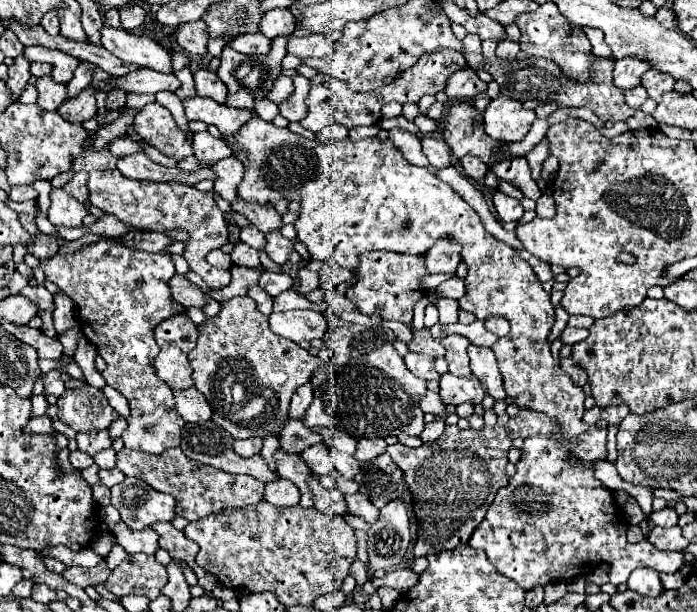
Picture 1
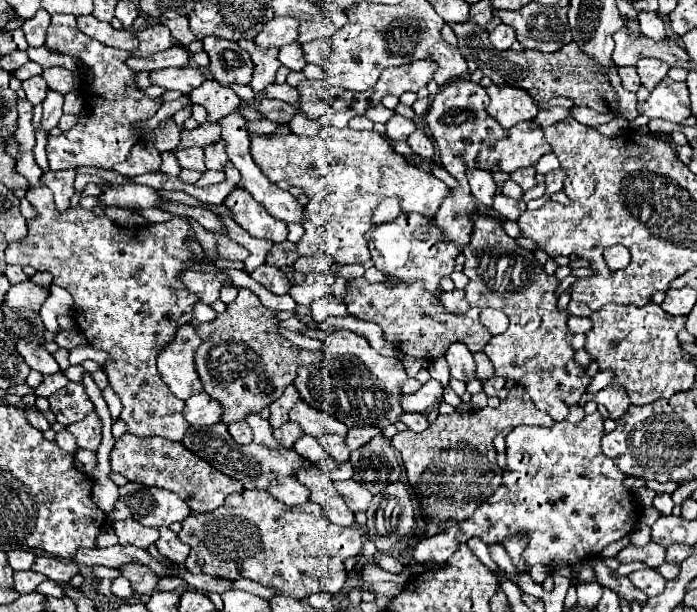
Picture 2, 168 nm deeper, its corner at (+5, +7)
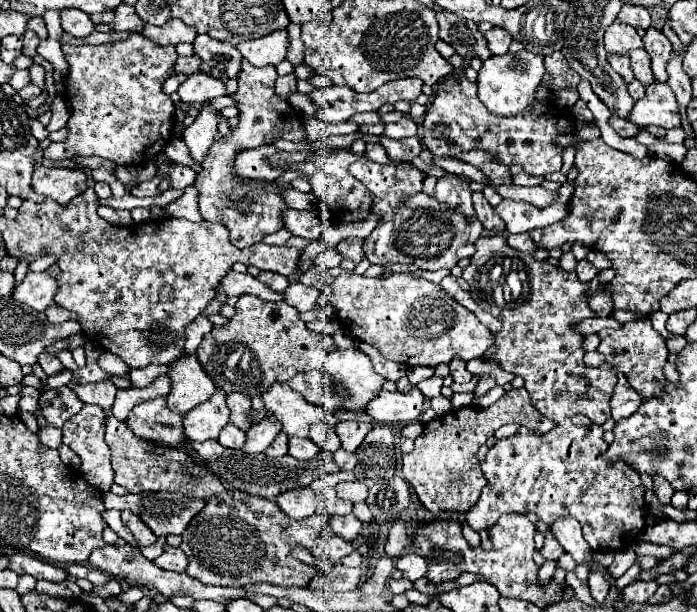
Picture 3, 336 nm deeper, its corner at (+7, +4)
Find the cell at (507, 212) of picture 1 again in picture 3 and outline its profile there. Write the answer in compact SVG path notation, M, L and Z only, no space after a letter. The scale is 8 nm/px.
M502 199L502 203L496 205L494 211L506 223L508 233L526 233L530 229L548 227L552 223L558 223L560 219L566 217L568 207L566 203L554 203L552 207L544 207L544 211L540 211L538 207L532 207L530 203Z

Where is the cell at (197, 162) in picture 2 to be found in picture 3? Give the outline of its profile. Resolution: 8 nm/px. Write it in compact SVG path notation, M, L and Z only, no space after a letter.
M176 163L174 167L170 167L168 175L170 175L170 179L172 179L172 187L174 187L174 189L186 189L186 187L192 185L194 179L196 179L196 173L194 173L190 167L182 165L182 163Z

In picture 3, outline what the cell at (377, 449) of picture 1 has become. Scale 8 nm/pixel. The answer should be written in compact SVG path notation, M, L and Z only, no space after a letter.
M342 421L336 427L336 433L342 441L342 449L354 453L358 449L358 445L364 441L366 433L372 429L370 423L362 423L362 421Z

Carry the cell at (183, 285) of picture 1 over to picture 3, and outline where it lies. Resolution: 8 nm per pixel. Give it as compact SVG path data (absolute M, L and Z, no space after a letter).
M228 271L228 275L224 275L220 285L216 287L216 293L226 295L226 297L240 297L244 293L250 293L250 295L260 297L262 301L282 301L284 299L282 293L274 293L250 273L236 273L236 271Z

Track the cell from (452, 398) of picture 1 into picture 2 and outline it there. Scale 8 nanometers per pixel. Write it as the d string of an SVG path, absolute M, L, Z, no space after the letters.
M428 380L414 394L402 394L400 406L404 412L428 412L428 408L436 406L442 400L442 384L438 380Z

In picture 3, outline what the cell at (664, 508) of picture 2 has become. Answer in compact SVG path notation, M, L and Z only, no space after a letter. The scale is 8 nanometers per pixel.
M656 475L656 477L654 477L654 493L656 493L656 497L658 497L658 501L660 501L662 505L668 505L674 489L670 487L670 483L668 483L664 477Z

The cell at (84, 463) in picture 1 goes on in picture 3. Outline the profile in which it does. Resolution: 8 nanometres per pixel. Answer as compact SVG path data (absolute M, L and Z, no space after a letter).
M52 425L42 427L40 433L38 433L38 437L40 437L42 445L46 445L46 447L50 447L50 449L58 449L58 447L62 445L62 433L60 433L60 429L56 429L56 427L52 427Z

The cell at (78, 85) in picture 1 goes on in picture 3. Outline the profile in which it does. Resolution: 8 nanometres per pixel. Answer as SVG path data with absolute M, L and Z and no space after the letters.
M38 147L32 155L34 163L34 175L32 175L32 187L36 193L44 197L52 197L62 207L68 205L76 195L86 191L86 173L76 169L64 169L64 167L48 167L42 163L42 147Z

